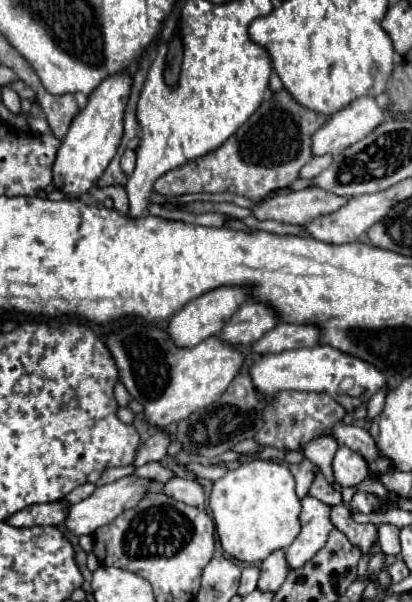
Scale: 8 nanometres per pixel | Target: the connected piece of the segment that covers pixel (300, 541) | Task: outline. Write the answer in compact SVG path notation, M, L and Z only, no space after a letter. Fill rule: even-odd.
M306 495L302 499L302 531L286 549L290 569L298 569L306 561L310 561L316 555L316 551L320 551L326 545L328 533L334 529L330 521L330 511L332 507L316 497Z

